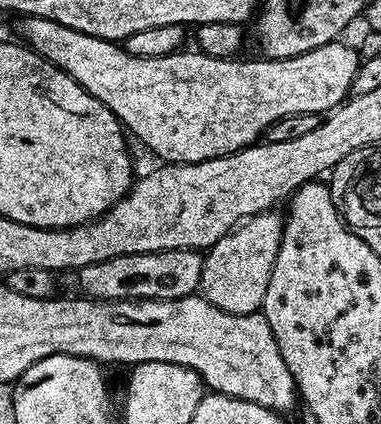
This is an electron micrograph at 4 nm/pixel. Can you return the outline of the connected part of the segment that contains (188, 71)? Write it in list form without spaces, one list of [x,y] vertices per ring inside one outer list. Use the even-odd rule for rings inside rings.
[[[23,16],[16,24],[21,31],[20,39],[32,51],[38,52],[43,59],[51,61],[72,80],[79,82],[87,94],[99,98],[107,110],[116,114],[128,135],[138,136],[161,159],[158,161],[165,164],[194,164],[216,156],[242,152],[249,145],[258,143],[267,129],[279,122],[279,118],[287,118],[287,114],[332,112],[350,99],[355,74],[362,61],[358,49],[354,45],[352,48],[344,44],[341,38],[327,42],[307,54],[282,60],[208,56],[200,50],[172,52],[163,58],[139,58],[120,43],[71,30],[71,26],[63,26],[47,18]]]

